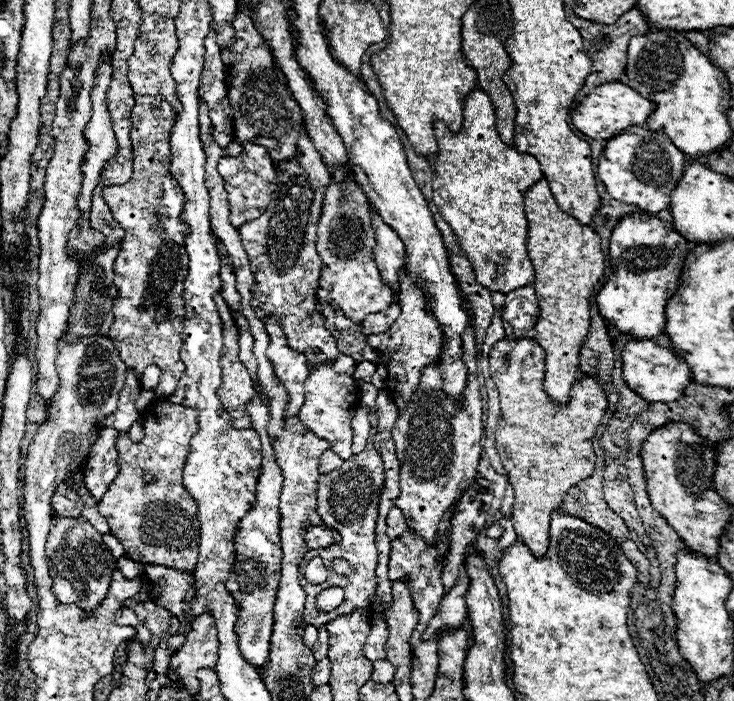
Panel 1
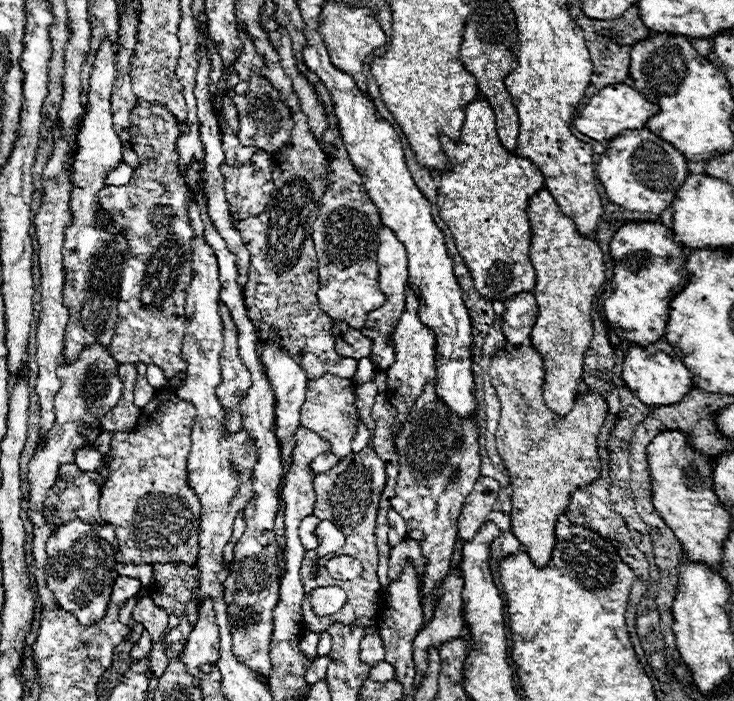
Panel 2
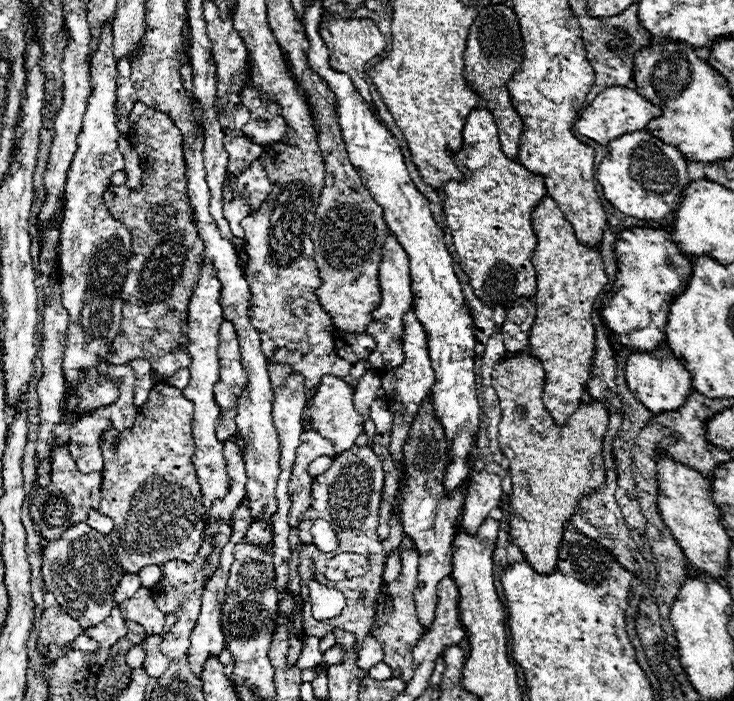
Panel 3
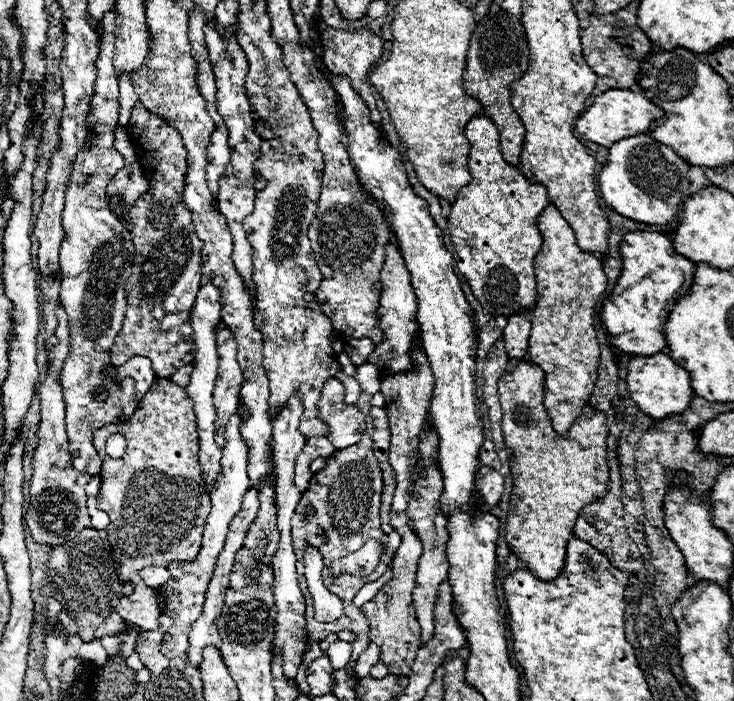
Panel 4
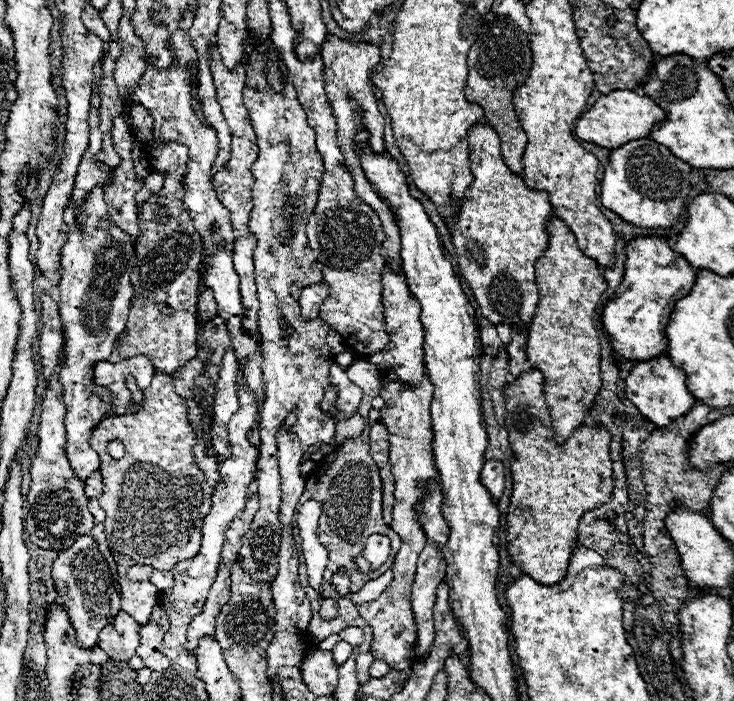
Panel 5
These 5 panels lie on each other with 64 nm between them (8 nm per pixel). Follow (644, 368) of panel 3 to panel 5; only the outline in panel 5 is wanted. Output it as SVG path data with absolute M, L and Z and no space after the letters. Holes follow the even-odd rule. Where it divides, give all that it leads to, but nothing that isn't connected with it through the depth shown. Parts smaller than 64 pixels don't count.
M656 356L652 360L636 362L626 378L626 396L640 410L640 414L644 414L656 426L666 426L668 422L672 422L672 418L686 414L692 408L692 402L696 402L686 386L684 370L676 368L668 356Z

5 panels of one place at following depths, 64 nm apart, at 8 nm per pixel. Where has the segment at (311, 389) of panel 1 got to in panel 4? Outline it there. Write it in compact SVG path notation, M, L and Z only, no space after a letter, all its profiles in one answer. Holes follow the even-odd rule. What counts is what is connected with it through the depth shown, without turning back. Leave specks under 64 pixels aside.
M328 378L324 382L316 408L318 418L330 428L328 440L336 446L336 450L360 442L362 432L366 430L366 416L358 412L356 406L344 404L344 384L340 380Z

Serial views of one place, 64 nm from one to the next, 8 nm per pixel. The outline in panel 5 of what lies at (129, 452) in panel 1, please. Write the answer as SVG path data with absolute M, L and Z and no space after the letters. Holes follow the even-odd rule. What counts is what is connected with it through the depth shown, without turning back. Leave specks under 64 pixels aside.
M154 374L152 390L144 392L144 406L140 406L138 414L132 416L116 416L106 418L92 430L90 444L100 454L100 472L104 480L104 492L100 496L100 506L106 510L106 540L112 550L112 556L118 564L118 584L122 594L120 612L130 614L138 624L150 624L152 610L158 603L157 588L148 582L126 580L126 572L132 566L154 566L158 570L170 570L176 562L194 558L200 550L202 542L202 522L210 512L210 496L212 484L206 482L204 472L198 468L192 448L196 446L196 432L188 422L188 406L182 396L174 392L174 380L168 374ZM120 438L126 446L126 456L122 460L114 460L106 452L106 442Z

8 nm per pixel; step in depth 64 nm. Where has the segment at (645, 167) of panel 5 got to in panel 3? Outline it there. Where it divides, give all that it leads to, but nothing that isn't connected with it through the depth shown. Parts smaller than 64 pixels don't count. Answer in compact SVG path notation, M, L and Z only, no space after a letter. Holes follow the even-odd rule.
M640 130L622 134L608 144L608 154L596 170L596 180L600 182L606 200L620 212L642 220L658 220L672 214L680 204L684 188L690 182L686 166L686 158L674 146L654 138L648 130Z

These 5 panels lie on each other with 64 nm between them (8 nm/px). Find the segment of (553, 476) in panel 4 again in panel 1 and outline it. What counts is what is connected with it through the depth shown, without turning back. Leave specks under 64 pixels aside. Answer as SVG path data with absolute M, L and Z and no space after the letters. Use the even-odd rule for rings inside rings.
M534 338L498 340L490 352L490 376L500 392L502 414L496 428L496 450L514 488L512 522L520 542L534 554L546 554L552 510L560 508L564 490L594 472L592 436L606 412L606 396L592 376L582 376L570 390L566 406L556 406L542 390L545 352Z

